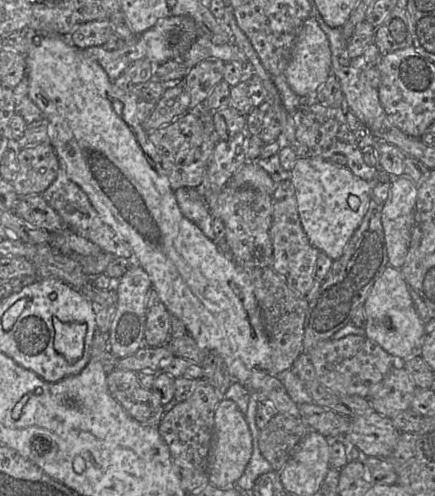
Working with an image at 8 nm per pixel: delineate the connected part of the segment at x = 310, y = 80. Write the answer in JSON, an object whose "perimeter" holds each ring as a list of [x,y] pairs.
{"perimeter":[[[312,16],[303,23],[295,43],[285,77],[292,91],[301,98],[315,94],[331,74],[331,50],[327,36]]]}

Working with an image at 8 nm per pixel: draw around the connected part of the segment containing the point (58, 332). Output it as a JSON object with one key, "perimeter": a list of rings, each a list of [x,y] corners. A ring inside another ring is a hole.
{"perimeter":[[[55,316],[52,321],[55,329],[55,351],[68,363],[77,362],[83,355],[87,325],[77,322],[65,323]]]}

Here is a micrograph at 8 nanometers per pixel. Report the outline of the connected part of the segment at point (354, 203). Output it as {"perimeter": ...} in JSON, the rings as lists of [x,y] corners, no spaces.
{"perimeter":[[[310,156],[297,158],[293,169],[290,171],[290,182],[295,190],[296,204],[302,227],[312,246],[324,252],[333,261],[340,258],[344,250],[361,224],[371,199],[372,184],[356,177],[346,166],[335,166],[328,160]]]}

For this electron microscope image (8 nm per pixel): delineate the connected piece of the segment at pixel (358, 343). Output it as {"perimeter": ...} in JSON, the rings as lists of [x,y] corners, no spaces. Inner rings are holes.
{"perimeter":[[[348,335],[338,340],[319,342],[309,355],[319,381],[331,392],[341,396],[358,395],[367,398],[391,368],[395,359],[366,336]]]}

